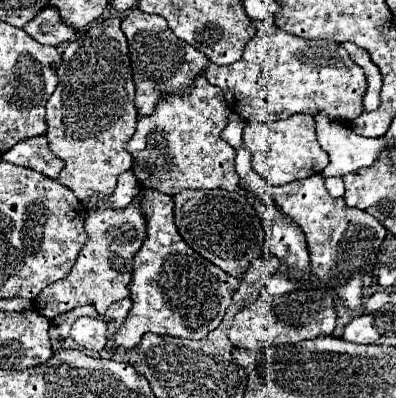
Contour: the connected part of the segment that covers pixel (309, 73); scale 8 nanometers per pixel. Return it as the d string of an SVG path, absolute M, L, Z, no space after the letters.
M253 22L255 36L247 42L243 56L229 66L209 64L205 70L205 78L219 86L225 94L225 102L231 112L237 112L245 122L275 122L289 118L293 114L317 114L323 112L333 120L351 122L363 112L363 94L367 90L367 78L363 70L349 58L345 48L337 42L325 40L309 40L283 32L275 24L265 26L265 22Z

